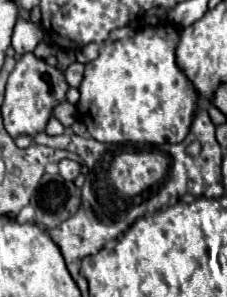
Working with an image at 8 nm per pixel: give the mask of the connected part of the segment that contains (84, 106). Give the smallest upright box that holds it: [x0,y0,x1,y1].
[76,23,200,145]

